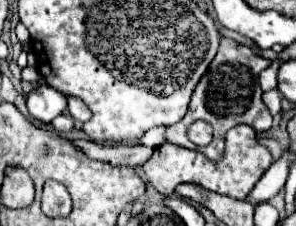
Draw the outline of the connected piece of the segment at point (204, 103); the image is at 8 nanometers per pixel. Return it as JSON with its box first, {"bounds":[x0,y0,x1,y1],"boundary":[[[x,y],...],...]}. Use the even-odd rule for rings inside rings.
{"bounds":[166,38,272,160],"boundary":[[[222,38],[216,58],[212,60],[210,68],[206,70],[206,74],[202,76],[200,84],[196,86],[196,90],[192,94],[192,102],[190,102],[186,116],[178,124],[168,126],[166,140],[176,142],[176,144],[186,146],[186,148],[194,146],[194,150],[206,154],[210,160],[218,160],[224,154],[224,136],[230,128],[234,128],[238,124],[248,124],[256,132],[270,130],[272,128],[272,114],[266,108],[266,104],[262,102],[262,88],[258,82],[260,72],[266,70],[268,66],[270,66],[270,60],[254,54],[248,46],[238,44],[232,38]],[[196,120],[204,120],[214,128],[214,138],[208,146],[196,146],[188,138],[188,126],[194,124]]]}

